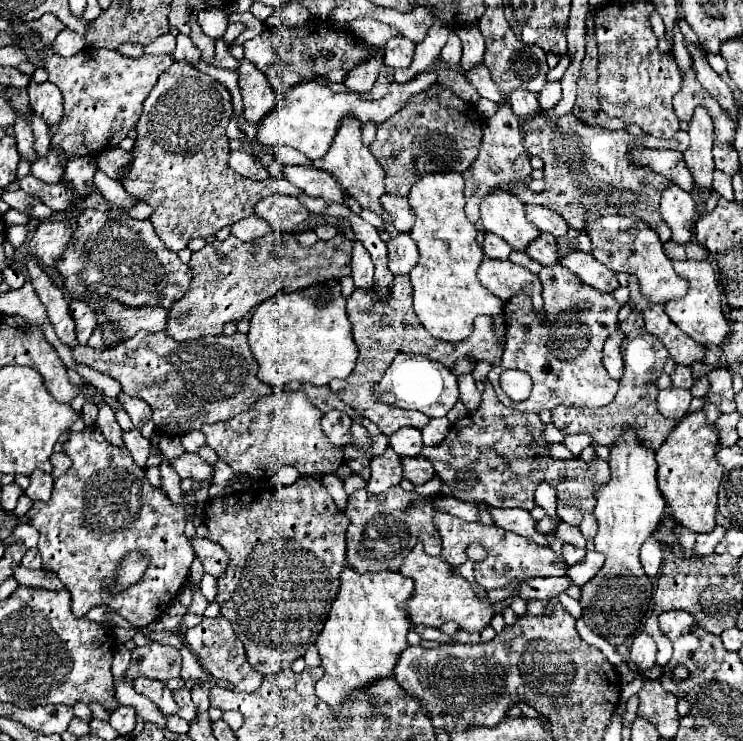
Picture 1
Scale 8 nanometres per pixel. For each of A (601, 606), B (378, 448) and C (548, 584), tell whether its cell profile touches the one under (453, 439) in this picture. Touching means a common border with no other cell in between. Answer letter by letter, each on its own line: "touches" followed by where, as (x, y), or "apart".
A: touches (601, 486)
B: apart
C: apart

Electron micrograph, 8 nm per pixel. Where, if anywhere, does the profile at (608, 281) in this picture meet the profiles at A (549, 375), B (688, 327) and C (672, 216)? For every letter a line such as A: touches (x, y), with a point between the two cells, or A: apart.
A: touches (583, 281)
B: apart
C: apart

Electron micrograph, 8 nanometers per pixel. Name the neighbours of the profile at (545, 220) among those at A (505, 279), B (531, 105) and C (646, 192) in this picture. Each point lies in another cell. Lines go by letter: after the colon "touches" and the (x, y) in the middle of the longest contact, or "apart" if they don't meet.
A: apart
B: apart
C: touches (552, 210)

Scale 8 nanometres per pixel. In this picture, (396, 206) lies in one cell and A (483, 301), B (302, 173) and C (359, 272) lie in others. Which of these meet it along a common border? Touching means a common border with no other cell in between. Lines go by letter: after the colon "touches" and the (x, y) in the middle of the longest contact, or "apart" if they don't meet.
A: touches (412, 212)
B: apart
C: apart

